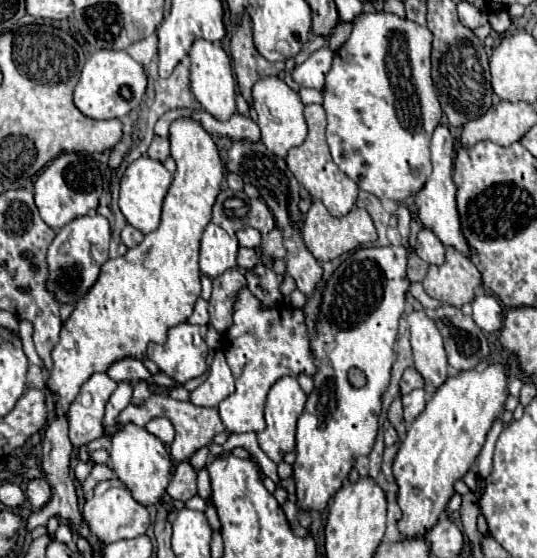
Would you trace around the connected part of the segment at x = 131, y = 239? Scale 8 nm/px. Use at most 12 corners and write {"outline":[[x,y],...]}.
{"outline":[[129,226],[121,232],[121,242],[127,248],[143,240],[143,232]]}

